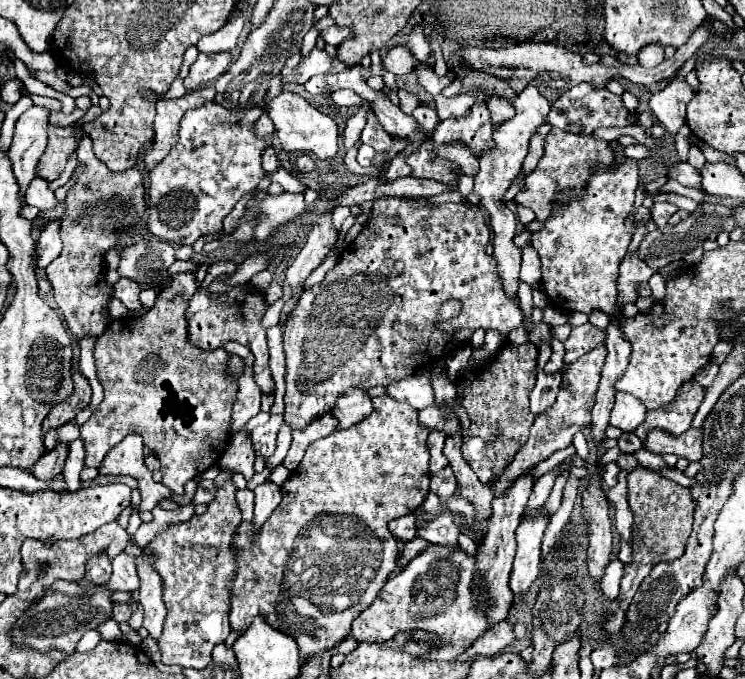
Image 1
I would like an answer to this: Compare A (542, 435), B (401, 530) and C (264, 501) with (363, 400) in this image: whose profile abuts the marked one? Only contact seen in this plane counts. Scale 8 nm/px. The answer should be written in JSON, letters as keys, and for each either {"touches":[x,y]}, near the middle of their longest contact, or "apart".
{"A":"apart","B":"apart","C":"apart"}

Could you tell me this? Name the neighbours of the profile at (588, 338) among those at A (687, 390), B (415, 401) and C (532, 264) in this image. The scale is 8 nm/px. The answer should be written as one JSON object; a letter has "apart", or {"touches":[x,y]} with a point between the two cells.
{"A":"apart","B":"apart","C":"apart"}

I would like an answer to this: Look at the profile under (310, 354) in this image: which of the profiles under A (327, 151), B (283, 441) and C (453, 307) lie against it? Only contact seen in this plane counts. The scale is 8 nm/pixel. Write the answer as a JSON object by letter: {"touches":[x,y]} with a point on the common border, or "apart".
{"A":"apart","B":{"touches":[288,425]},"C":{"touches":[453,318]}}

